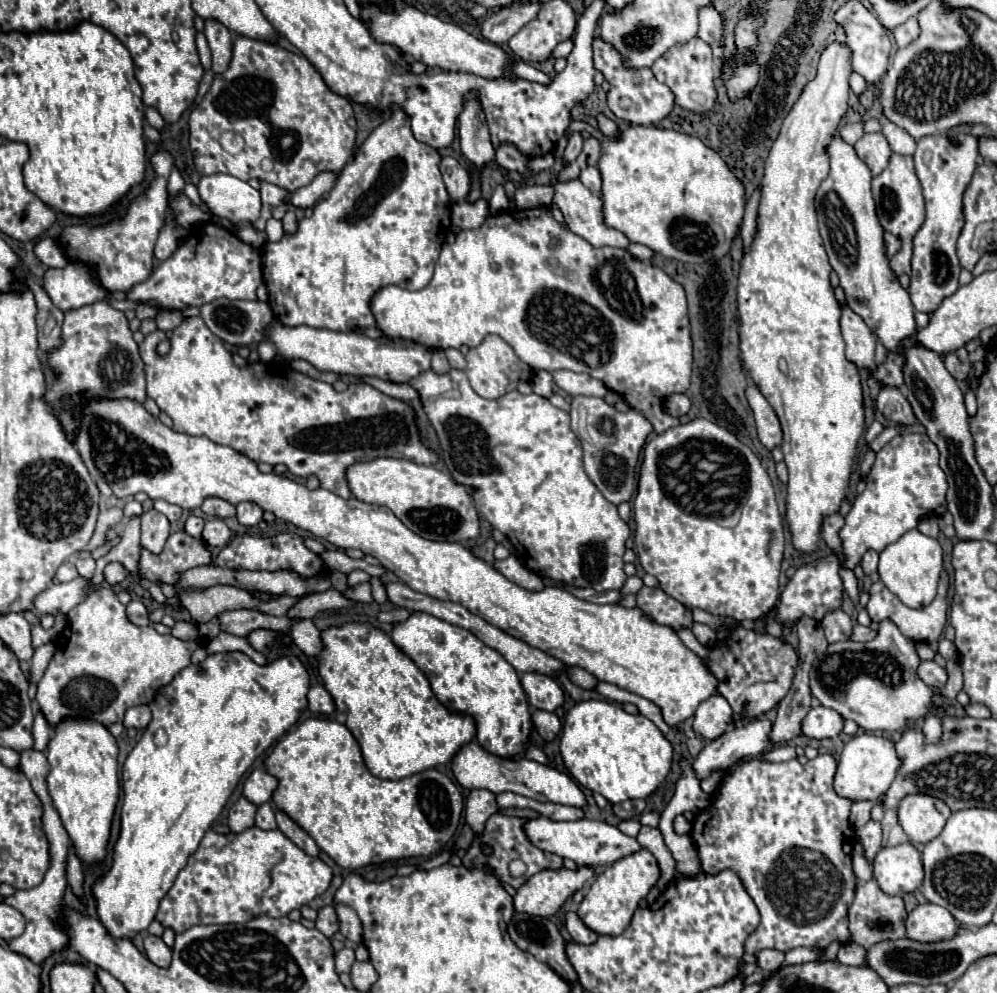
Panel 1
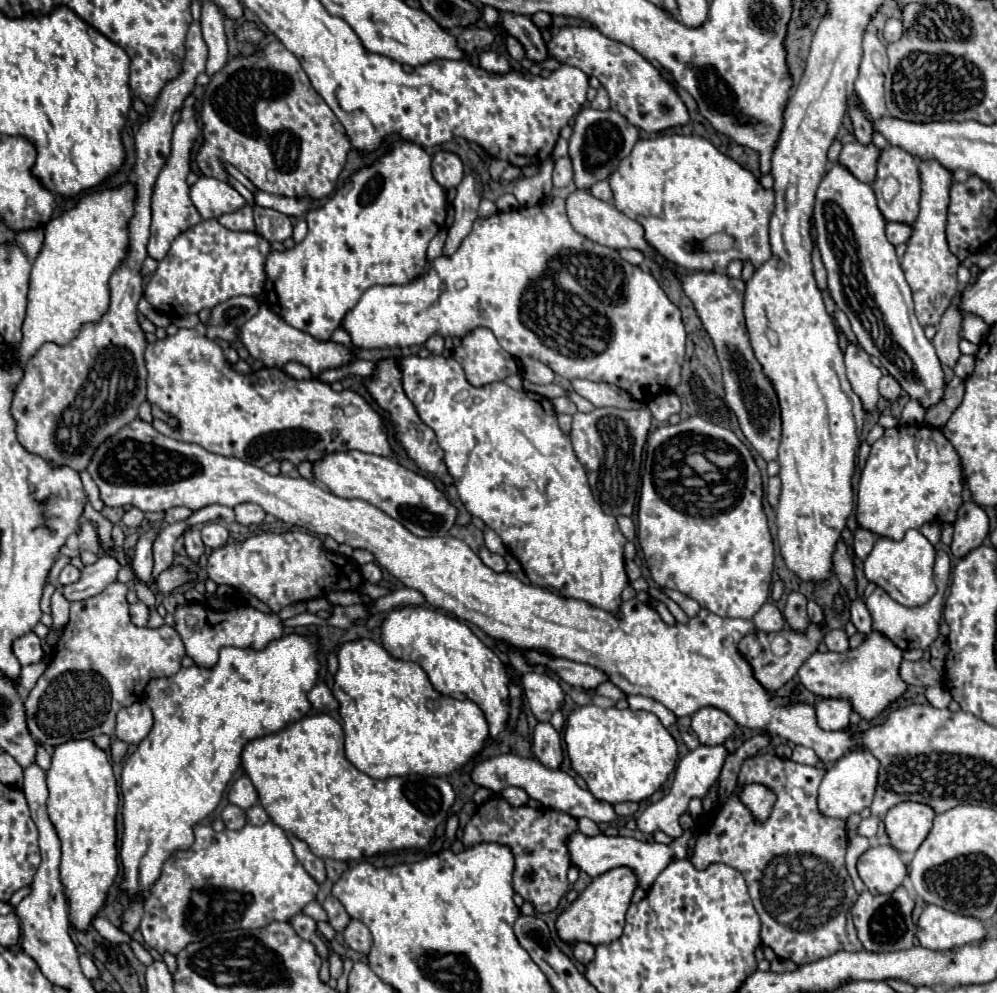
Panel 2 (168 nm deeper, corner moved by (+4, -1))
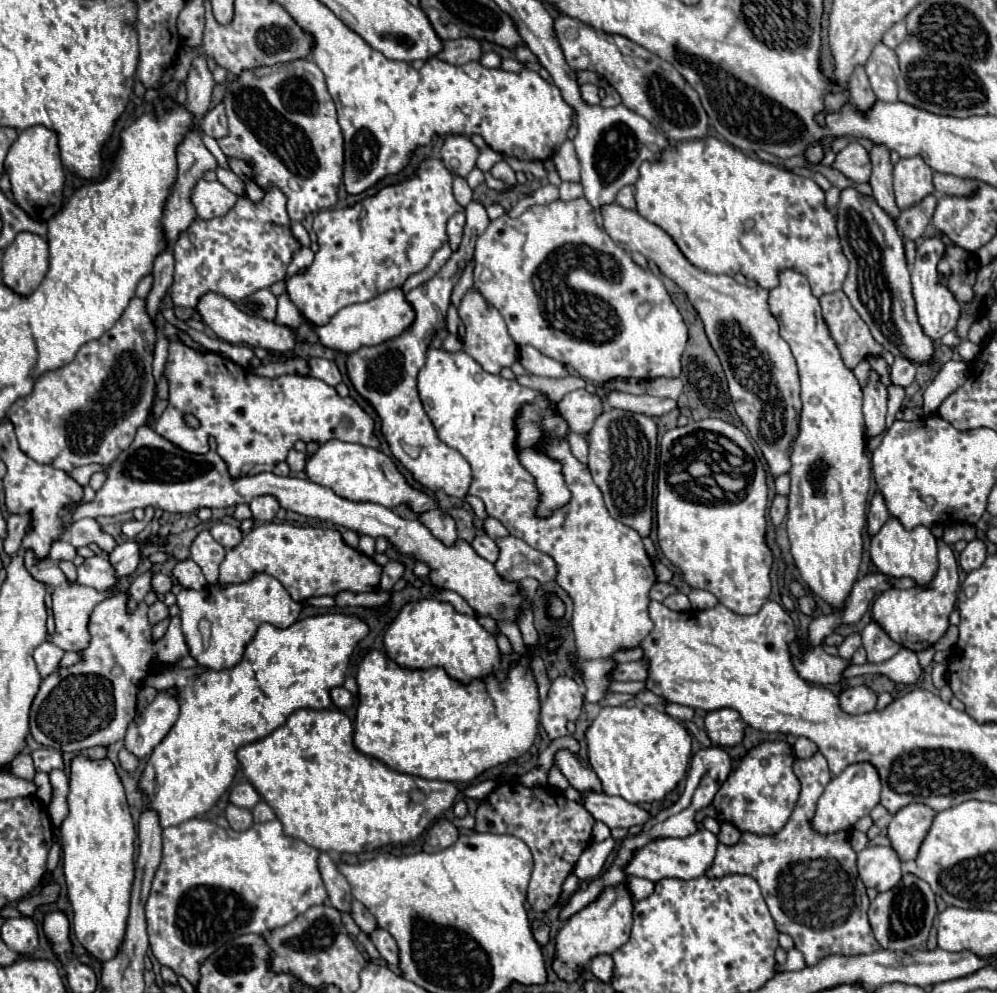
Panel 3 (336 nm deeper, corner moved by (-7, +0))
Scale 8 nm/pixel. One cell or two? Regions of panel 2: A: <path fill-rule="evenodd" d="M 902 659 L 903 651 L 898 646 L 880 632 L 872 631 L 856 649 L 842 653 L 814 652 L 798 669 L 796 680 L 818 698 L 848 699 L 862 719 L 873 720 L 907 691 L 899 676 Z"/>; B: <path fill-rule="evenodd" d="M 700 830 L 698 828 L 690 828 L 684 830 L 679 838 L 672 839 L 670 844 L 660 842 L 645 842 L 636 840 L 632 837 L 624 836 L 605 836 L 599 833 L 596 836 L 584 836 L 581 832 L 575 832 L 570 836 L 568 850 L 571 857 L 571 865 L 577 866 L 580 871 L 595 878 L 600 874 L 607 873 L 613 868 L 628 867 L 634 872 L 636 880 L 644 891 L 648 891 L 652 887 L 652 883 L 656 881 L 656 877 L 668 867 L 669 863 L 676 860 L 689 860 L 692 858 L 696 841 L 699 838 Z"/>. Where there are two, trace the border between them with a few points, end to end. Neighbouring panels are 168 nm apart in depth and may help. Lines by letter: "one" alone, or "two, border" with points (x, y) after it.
A: one
B: one

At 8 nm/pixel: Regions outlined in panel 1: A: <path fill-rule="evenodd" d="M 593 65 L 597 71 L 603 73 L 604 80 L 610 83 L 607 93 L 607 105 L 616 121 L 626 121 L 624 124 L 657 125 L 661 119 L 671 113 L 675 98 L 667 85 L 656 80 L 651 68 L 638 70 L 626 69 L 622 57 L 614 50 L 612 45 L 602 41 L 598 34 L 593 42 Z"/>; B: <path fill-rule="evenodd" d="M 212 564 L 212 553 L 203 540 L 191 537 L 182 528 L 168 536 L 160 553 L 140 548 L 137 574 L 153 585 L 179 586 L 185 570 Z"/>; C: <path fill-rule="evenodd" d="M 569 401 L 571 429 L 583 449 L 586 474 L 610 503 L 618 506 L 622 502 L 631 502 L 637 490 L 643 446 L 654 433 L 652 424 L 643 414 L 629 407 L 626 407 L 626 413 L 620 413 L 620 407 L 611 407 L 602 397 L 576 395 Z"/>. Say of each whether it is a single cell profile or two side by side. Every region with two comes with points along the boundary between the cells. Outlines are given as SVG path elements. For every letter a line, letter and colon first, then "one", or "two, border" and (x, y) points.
A: one
B: one
C: one

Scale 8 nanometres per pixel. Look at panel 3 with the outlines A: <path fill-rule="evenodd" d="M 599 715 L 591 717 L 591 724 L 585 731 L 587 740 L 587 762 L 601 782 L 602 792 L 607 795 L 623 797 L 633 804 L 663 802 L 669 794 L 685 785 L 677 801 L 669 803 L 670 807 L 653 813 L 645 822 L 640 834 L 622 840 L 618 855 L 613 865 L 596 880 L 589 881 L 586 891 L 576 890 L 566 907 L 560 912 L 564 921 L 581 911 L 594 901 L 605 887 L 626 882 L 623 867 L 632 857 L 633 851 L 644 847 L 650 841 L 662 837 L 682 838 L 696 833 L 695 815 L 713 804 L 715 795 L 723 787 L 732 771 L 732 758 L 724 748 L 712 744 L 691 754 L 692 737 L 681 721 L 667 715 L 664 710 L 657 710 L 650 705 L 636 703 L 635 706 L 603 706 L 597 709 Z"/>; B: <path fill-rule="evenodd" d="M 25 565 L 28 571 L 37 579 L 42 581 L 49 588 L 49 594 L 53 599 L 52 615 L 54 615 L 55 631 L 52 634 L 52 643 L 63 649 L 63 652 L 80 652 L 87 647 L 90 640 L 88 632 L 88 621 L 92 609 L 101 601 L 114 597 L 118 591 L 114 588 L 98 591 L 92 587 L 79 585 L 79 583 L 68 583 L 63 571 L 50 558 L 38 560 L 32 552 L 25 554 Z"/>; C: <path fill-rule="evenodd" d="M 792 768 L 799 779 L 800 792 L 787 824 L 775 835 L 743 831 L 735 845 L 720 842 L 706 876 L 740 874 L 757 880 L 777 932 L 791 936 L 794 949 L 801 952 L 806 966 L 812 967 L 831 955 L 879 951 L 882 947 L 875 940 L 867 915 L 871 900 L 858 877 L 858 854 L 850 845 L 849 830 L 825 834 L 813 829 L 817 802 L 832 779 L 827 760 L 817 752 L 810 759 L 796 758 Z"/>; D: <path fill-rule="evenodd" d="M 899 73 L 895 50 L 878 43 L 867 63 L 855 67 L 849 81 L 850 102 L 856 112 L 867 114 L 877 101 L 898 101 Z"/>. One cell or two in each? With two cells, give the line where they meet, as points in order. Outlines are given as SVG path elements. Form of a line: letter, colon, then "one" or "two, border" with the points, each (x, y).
A: two, border (692, 755), (687, 769), (682, 783)
B: one
C: one
D: two, border (864, 66), (866, 77), (878, 100)

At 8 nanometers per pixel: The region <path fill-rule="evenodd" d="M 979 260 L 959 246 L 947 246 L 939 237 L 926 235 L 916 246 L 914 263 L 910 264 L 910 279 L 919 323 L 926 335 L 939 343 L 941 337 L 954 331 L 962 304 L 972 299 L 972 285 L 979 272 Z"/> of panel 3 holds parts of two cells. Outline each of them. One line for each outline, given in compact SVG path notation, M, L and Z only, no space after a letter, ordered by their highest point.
M927 234L916 246L914 263L910 264L910 279L919 323L921 323L926 335L929 335L937 343L943 335L954 331L962 309L962 303L959 303L949 287L943 284L942 275L939 274L939 261L943 259L947 247L939 237L931 237Z
M957 245L947 247L938 265L943 284L949 287L949 290L962 304L972 299L972 285L976 281L979 268L980 264L975 252L970 253Z

